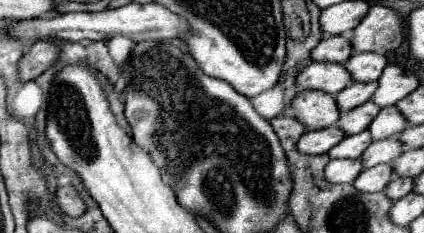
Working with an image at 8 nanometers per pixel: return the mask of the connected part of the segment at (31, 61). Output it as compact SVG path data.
M36 40L30 46L30 52L22 56L18 70L20 70L20 80L28 82L38 78L44 70L54 66L60 58L60 48L52 40Z

